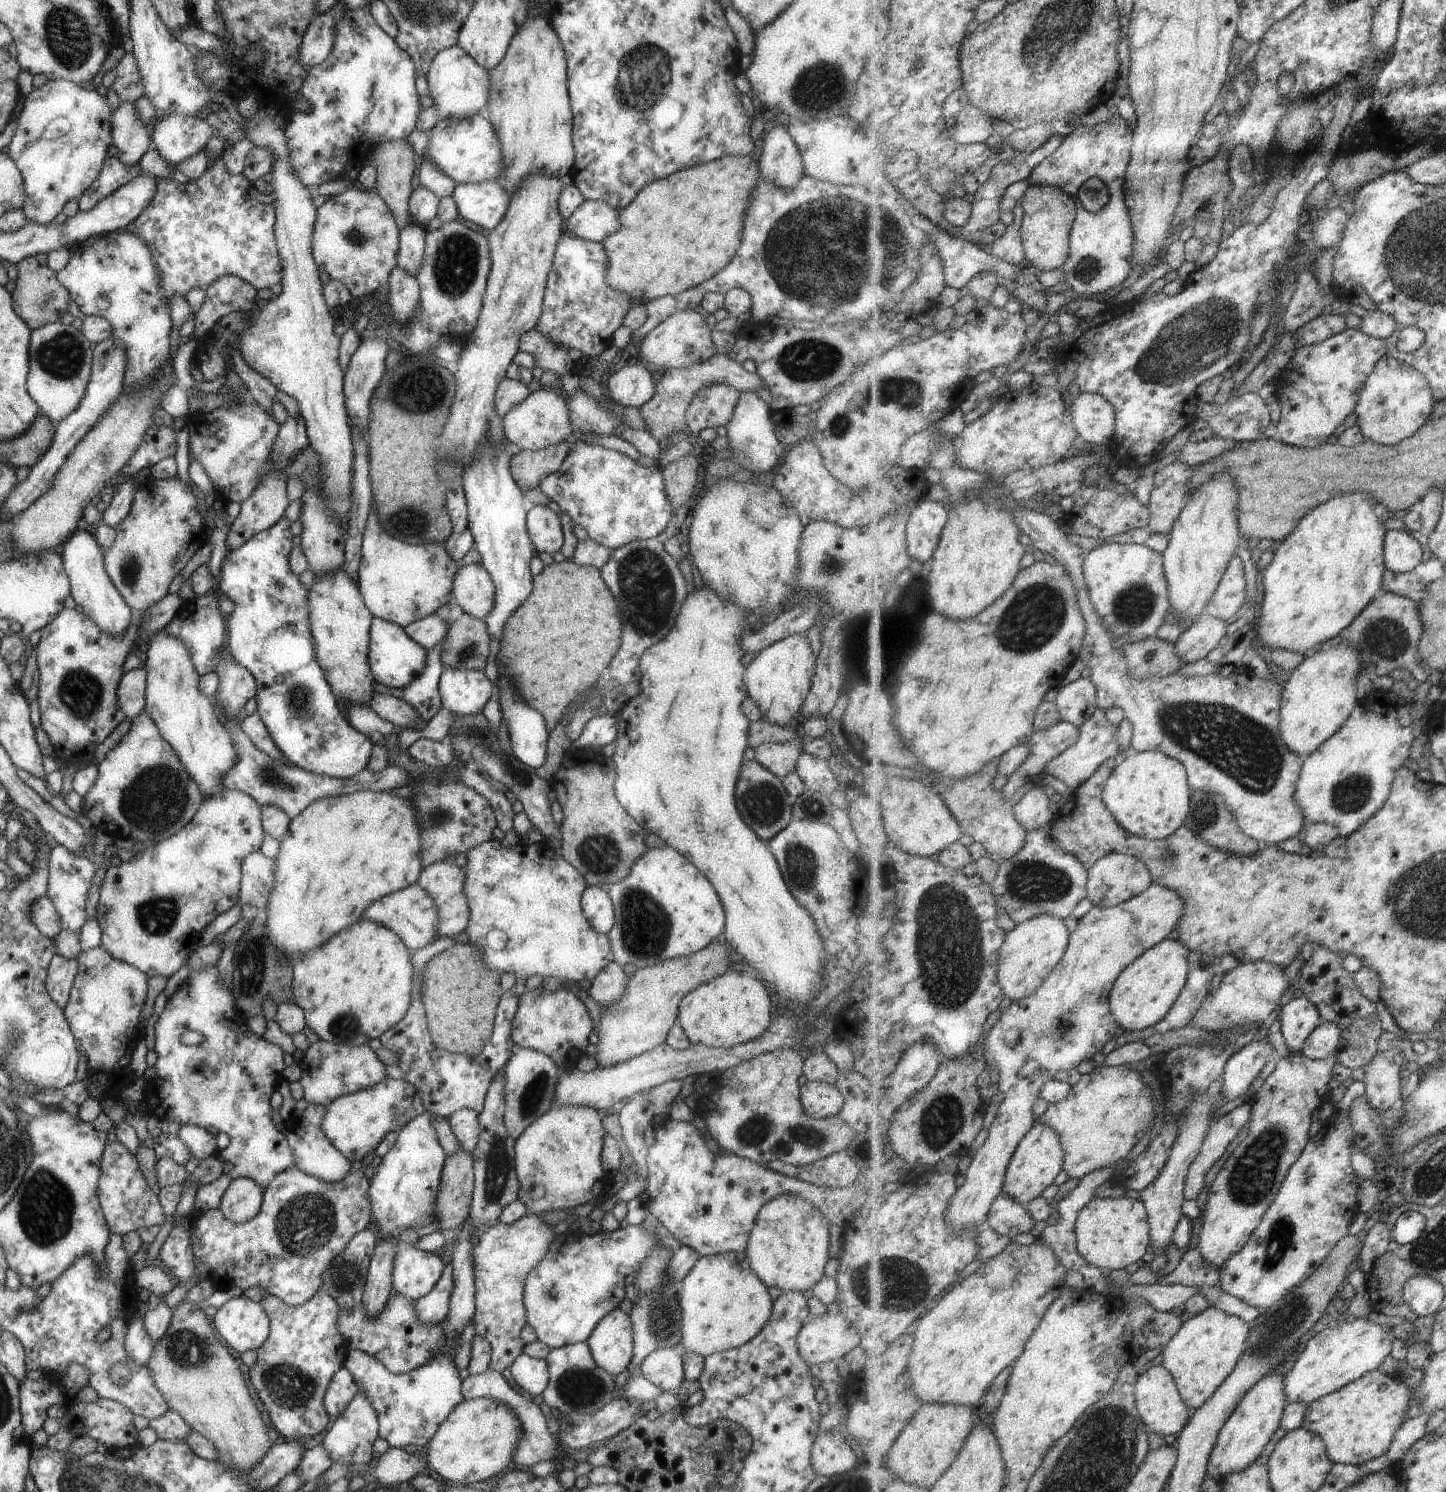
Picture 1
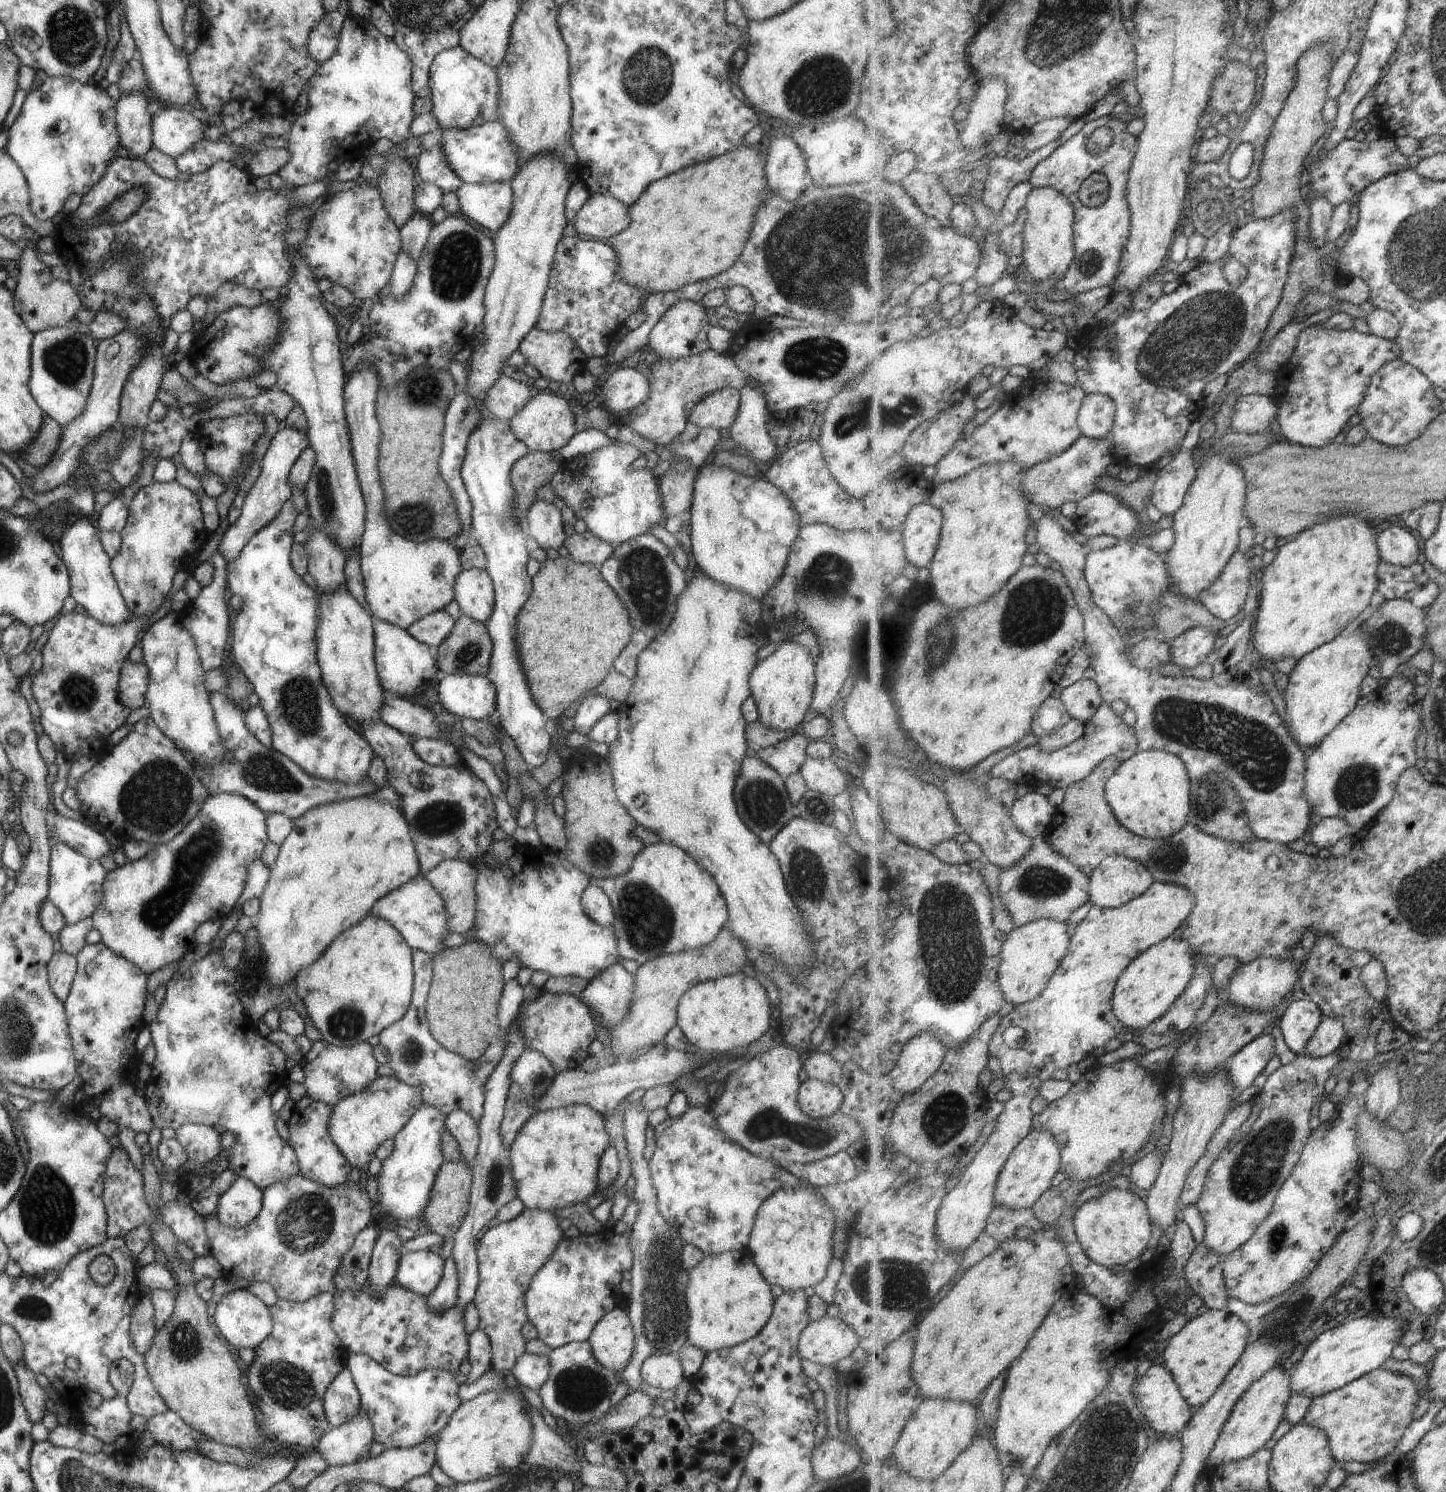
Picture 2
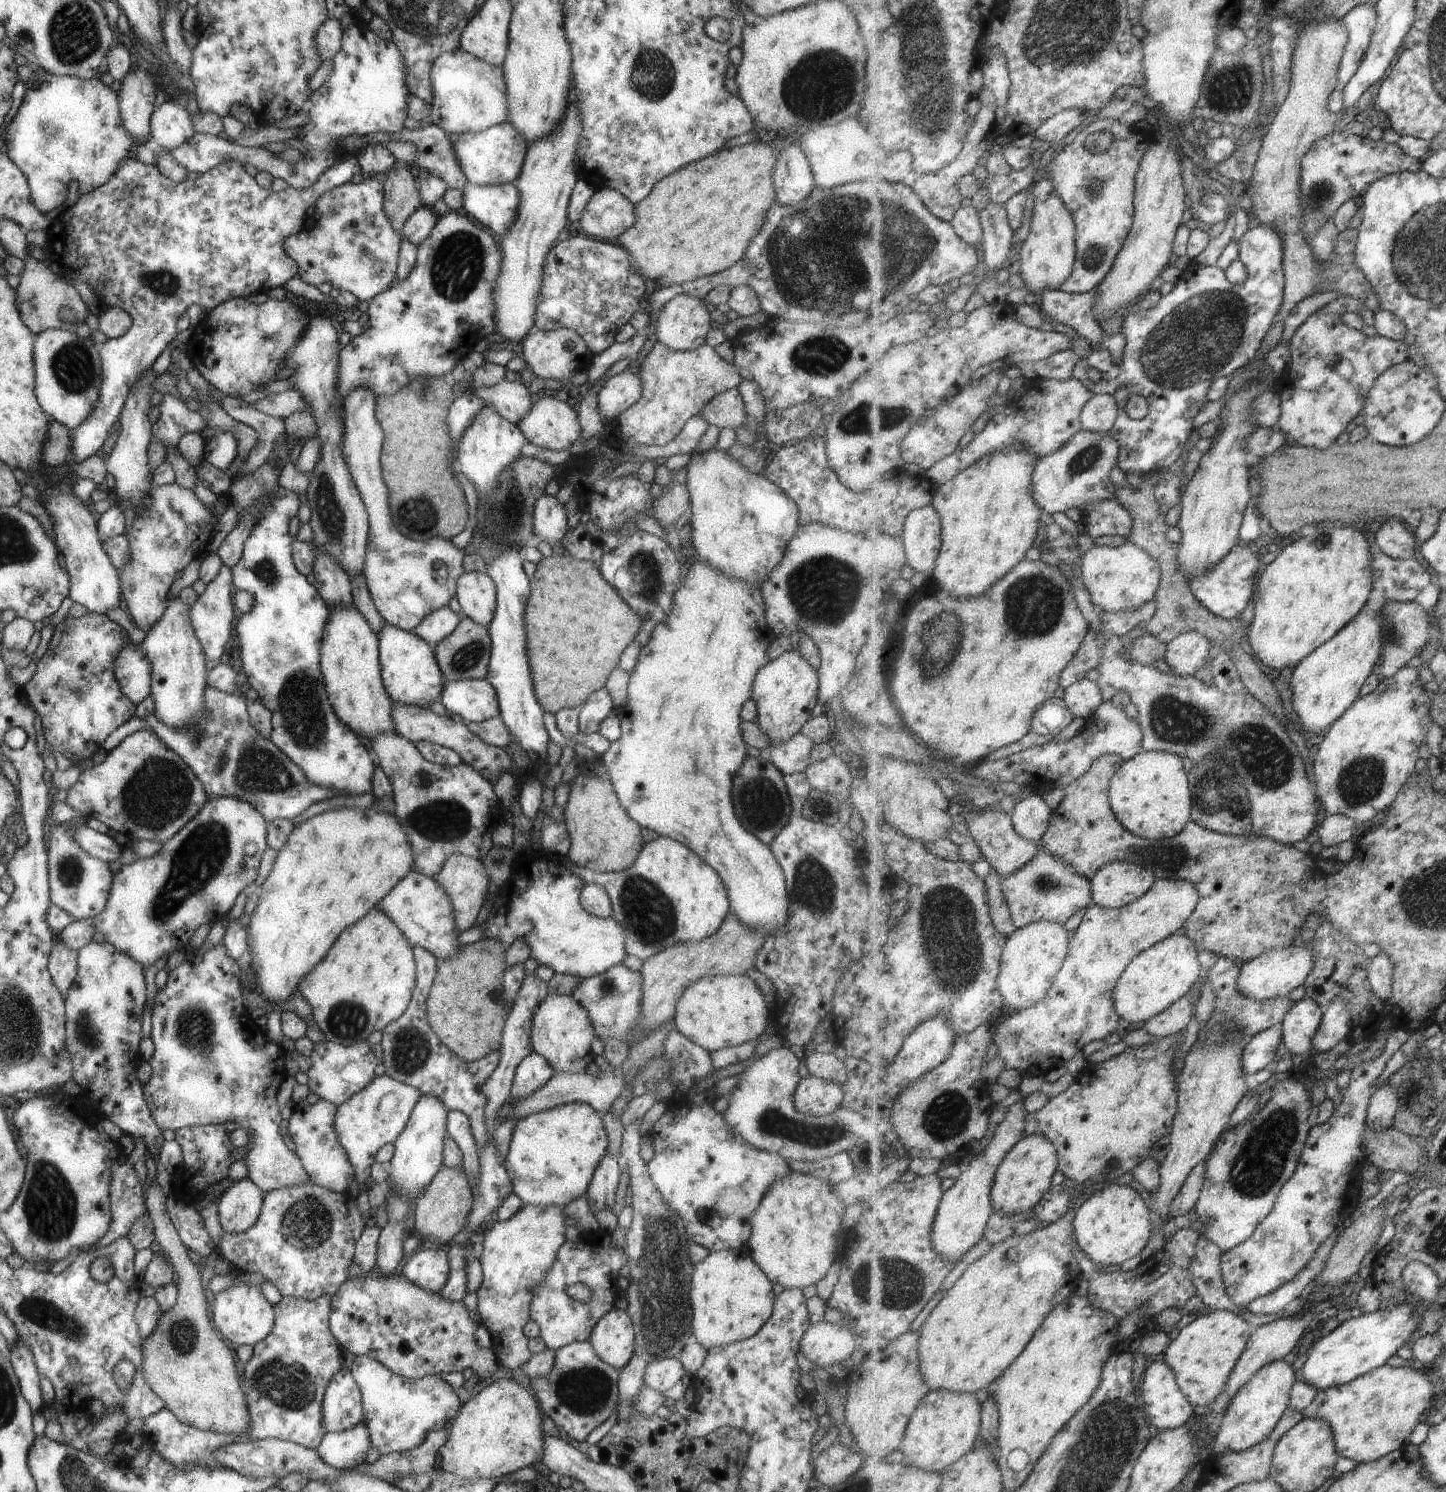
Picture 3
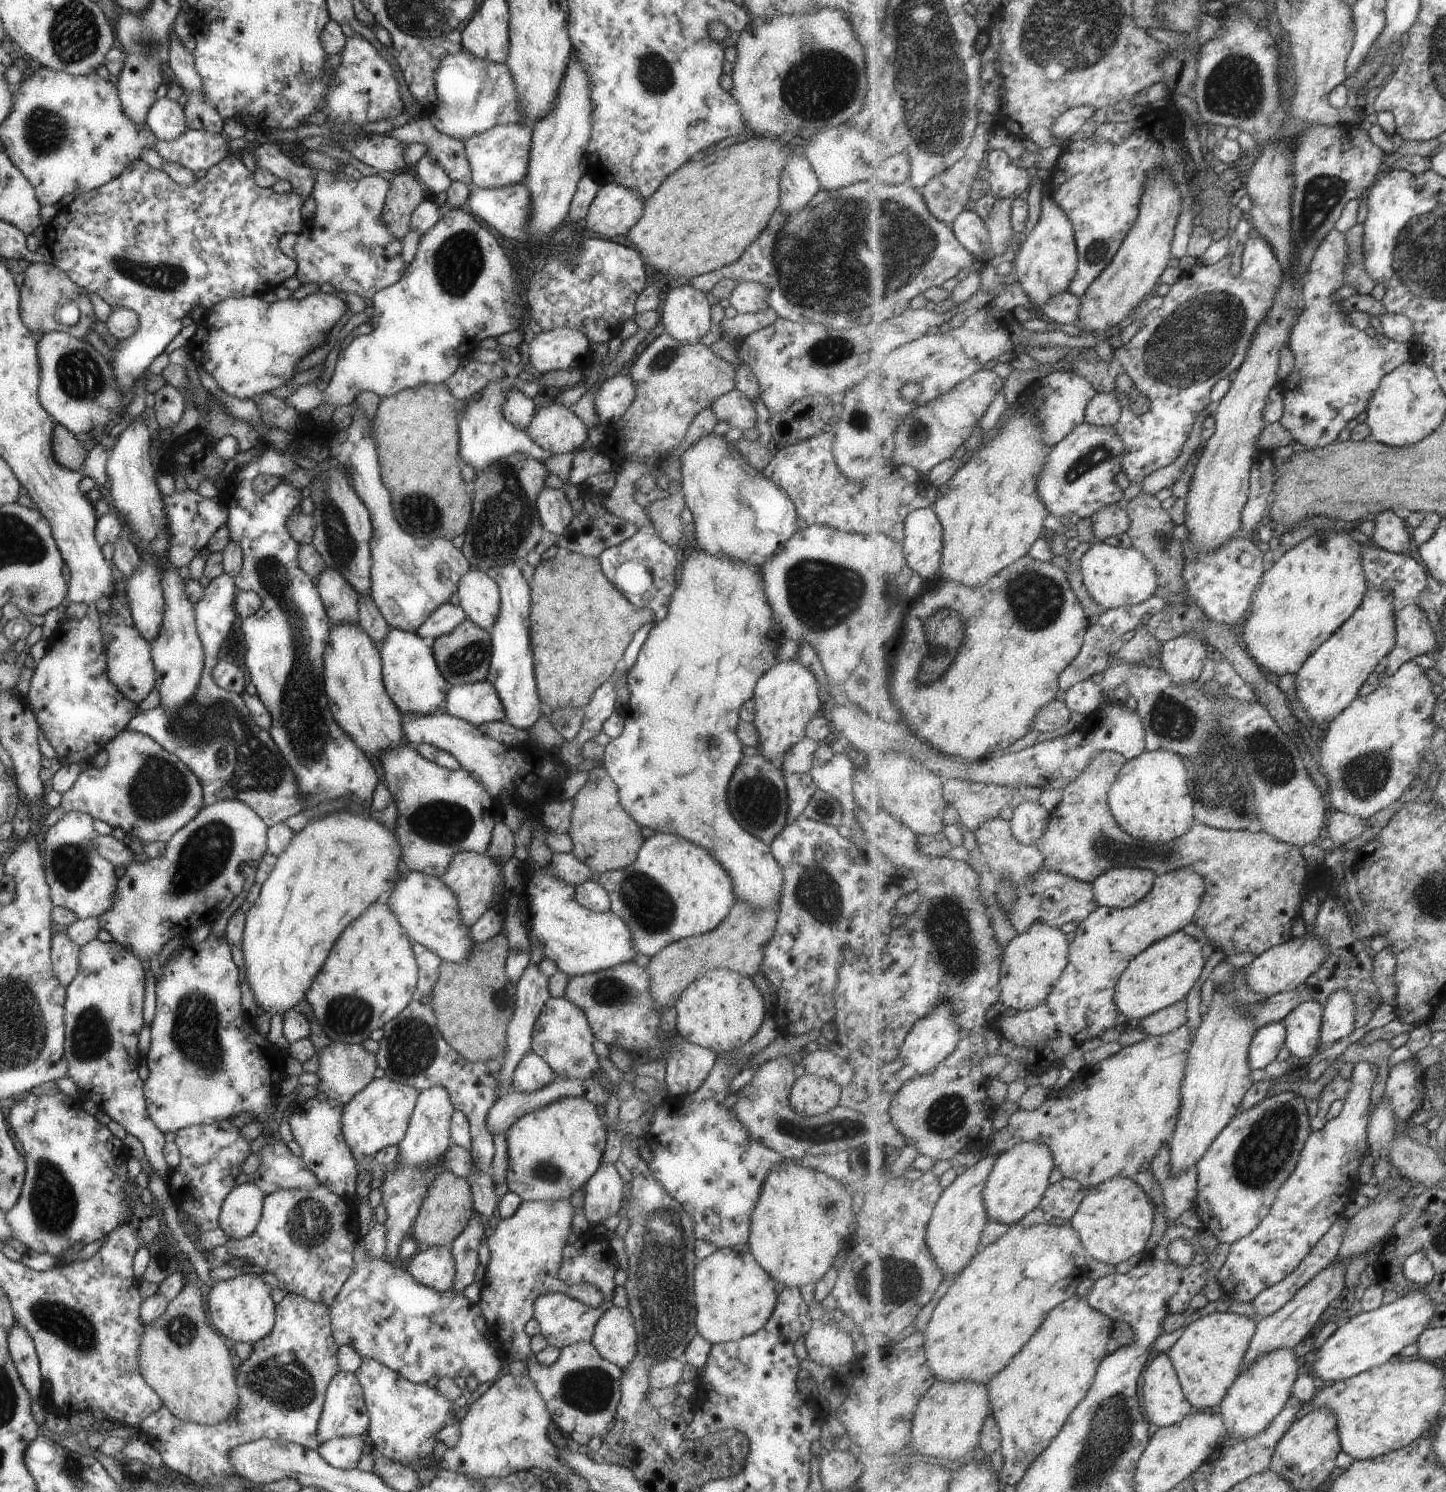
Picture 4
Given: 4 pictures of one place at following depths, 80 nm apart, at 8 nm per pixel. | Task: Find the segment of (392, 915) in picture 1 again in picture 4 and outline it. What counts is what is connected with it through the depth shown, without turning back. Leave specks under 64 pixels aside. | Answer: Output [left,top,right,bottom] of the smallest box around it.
[385,870,474,963]

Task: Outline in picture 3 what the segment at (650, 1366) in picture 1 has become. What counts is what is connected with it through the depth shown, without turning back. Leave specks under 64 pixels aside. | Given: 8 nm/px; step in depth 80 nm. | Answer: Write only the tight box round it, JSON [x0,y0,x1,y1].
[644,1356,685,1392]

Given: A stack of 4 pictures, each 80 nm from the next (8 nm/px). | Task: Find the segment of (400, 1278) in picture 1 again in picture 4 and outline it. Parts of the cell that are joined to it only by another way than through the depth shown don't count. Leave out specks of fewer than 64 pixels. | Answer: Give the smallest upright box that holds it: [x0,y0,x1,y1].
[402,1246,455,1292]

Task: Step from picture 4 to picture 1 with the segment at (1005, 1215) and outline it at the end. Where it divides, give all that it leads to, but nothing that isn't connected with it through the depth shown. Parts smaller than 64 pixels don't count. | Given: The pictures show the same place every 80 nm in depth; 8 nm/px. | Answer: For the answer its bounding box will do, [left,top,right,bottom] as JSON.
[1004,1120,1064,1205]

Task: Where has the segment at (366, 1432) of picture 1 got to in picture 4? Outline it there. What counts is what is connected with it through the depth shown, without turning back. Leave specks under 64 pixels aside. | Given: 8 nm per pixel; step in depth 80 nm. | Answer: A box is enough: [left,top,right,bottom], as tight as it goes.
[316,1434,364,1469]

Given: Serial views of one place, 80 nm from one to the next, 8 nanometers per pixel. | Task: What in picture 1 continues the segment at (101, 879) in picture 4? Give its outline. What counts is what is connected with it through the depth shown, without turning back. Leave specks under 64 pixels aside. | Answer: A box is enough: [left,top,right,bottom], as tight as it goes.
[46,844,98,931]

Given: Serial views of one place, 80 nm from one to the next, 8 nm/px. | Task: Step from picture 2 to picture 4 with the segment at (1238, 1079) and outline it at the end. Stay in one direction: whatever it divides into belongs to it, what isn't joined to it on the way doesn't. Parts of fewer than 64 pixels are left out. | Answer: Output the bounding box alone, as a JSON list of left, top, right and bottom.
[1249,1022,1286,1070]

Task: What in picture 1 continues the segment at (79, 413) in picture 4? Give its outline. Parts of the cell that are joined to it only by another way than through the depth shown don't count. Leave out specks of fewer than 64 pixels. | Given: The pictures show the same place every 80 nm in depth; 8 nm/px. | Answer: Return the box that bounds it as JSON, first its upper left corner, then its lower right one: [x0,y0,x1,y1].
[26,321,92,422]

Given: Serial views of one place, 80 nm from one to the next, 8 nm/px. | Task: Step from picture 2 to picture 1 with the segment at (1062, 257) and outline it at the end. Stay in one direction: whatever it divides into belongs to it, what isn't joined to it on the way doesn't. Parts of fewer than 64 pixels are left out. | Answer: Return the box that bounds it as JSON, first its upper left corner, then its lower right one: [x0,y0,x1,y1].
[1022,185,1077,274]

